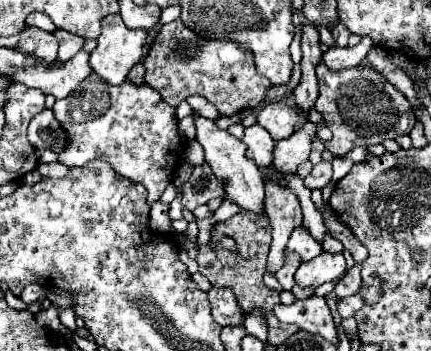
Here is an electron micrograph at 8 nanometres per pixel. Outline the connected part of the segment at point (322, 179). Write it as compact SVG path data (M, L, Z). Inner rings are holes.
M320 162L312 168L312 172L304 178L304 184L314 190L314 188L324 188L332 178L332 164L330 162Z

